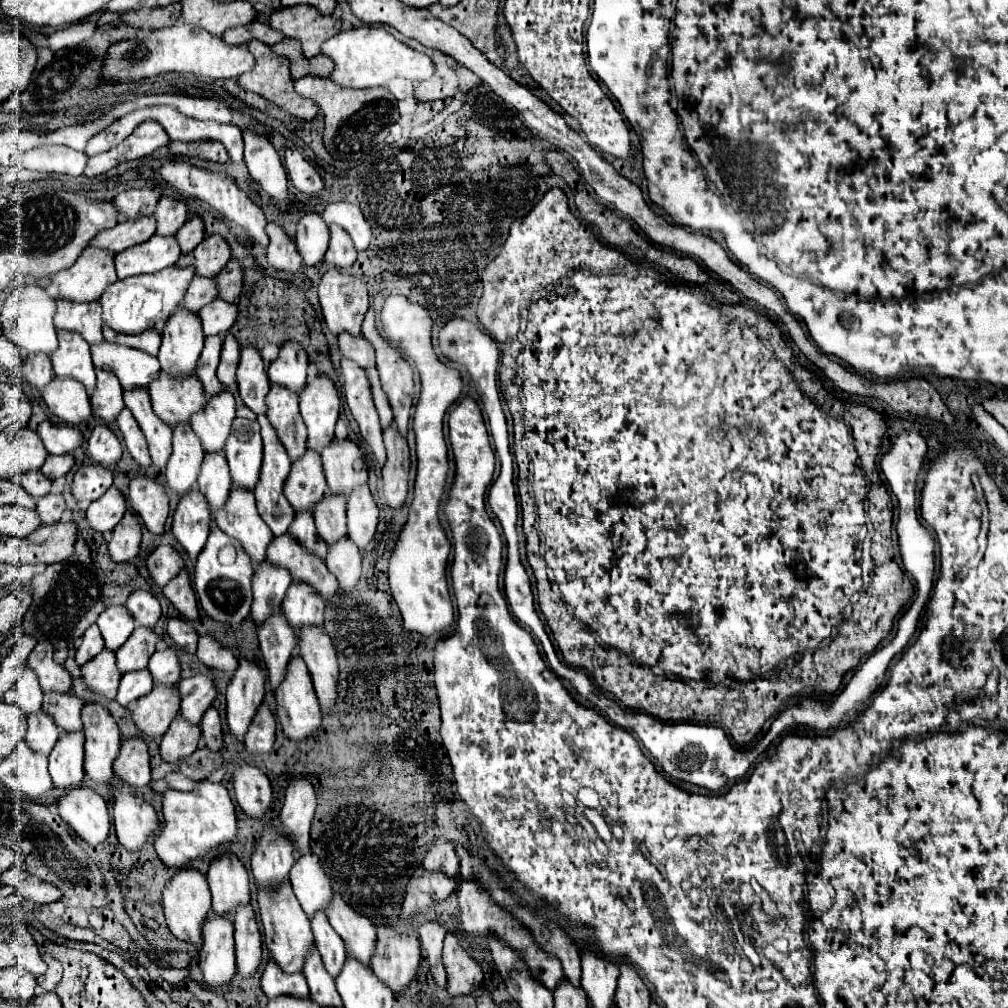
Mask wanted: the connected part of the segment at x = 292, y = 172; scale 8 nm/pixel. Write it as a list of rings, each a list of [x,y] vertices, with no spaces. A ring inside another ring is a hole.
[[[296,149],[286,151],[284,165],[288,171],[288,179],[300,193],[314,197],[316,193],[320,193],[324,189],[324,183],[322,183],[320,175],[316,173],[316,169]]]

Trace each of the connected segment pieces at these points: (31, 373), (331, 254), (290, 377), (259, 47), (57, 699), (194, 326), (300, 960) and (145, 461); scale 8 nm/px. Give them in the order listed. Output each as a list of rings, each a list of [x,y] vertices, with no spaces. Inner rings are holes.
[[[44,353],[38,355],[30,355],[24,363],[22,363],[22,373],[28,379],[30,385],[36,385],[36,389],[42,393],[44,387],[48,385],[48,381],[54,379],[54,371],[52,371],[52,363],[50,357]]]
[[[332,225],[330,233],[332,233],[332,239],[330,239],[330,247],[324,255],[324,263],[330,269],[350,269],[356,261],[356,249],[354,249],[352,239],[338,225]]]
[[[286,343],[280,349],[276,361],[268,367],[268,379],[274,385],[282,385],[292,393],[300,393],[306,387],[306,351],[298,343]]]
[[[252,39],[246,43],[248,51],[254,55],[256,63],[254,63],[254,69],[240,75],[236,81],[238,81],[238,87],[244,89],[244,91],[252,91],[256,95],[262,95],[264,99],[272,101],[274,105],[278,105],[282,111],[286,111],[288,115],[294,115],[302,121],[310,121],[318,115],[318,107],[314,105],[314,101],[310,99],[304,99],[300,97],[296,91],[294,91],[294,81],[290,79],[290,69],[288,69],[288,61],[282,57],[282,55],[276,55],[270,51],[268,45],[262,45],[260,41]]]
[[[60,693],[44,695],[44,703],[42,703],[42,711],[48,713],[54,719],[56,727],[66,733],[84,729],[82,717],[80,717],[82,707],[84,707],[82,699],[74,695],[60,695]]]
[[[176,309],[162,331],[162,347],[158,353],[160,367],[174,379],[188,377],[196,371],[198,357],[204,347],[200,317],[192,311]]]
[[[284,883],[276,893],[258,893],[258,903],[260,903],[262,925],[264,925],[264,943],[268,951],[272,953],[272,961],[280,965],[280,969],[288,975],[302,973],[304,961],[306,957],[312,955],[316,945],[314,945],[314,933],[310,927],[310,919],[300,909],[300,903],[296,901],[292,893],[290,883]]]
[[[124,409],[120,415],[118,415],[118,429],[124,437],[124,443],[126,443],[126,449],[128,453],[132,455],[132,459],[138,463],[138,465],[150,465],[150,453],[148,453],[148,445],[146,445],[146,439],[138,427],[138,423],[134,421],[132,413],[128,409]]]

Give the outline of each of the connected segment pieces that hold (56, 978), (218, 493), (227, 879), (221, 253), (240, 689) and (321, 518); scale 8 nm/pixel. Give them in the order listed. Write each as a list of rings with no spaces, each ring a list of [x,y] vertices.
[[[50,953],[44,955],[44,961],[46,961],[46,965],[48,965],[48,971],[46,971],[44,975],[40,975],[36,981],[38,981],[38,985],[40,985],[44,991],[54,991],[56,985],[60,983],[60,979],[62,979],[62,965],[60,965]]]
[[[206,453],[204,463],[202,463],[202,473],[198,477],[198,489],[206,497],[210,513],[212,513],[210,529],[216,527],[214,513],[218,513],[222,509],[224,501],[228,499],[230,487],[232,487],[232,479],[230,479],[228,463],[224,461],[224,455],[222,453],[212,453],[212,455]]]
[[[222,855],[212,861],[206,875],[212,893],[212,911],[232,917],[238,905],[250,903],[250,877],[234,855]]]
[[[220,235],[206,237],[190,255],[182,255],[176,267],[194,267],[198,277],[214,279],[230,259],[230,247]]]
[[[240,659],[240,667],[226,691],[226,723],[236,741],[246,737],[248,727],[264,701],[264,693],[266,673],[250,661]]]
[[[326,495],[320,505],[314,509],[314,521],[318,535],[326,541],[326,545],[334,545],[336,541],[348,535],[346,531],[346,501],[342,495]]]

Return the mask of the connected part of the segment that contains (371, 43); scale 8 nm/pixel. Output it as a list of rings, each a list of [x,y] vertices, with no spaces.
[[[358,27],[340,31],[320,47],[320,53],[334,61],[334,71],[328,75],[328,81],[344,85],[348,89],[366,89],[380,87],[394,77],[404,77],[410,81],[424,81],[434,75],[434,63],[428,55],[410,49],[408,45],[394,39],[388,31],[376,27]]]

